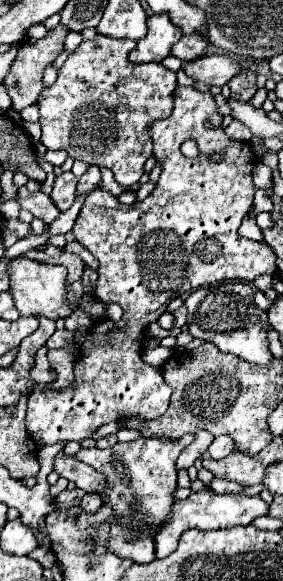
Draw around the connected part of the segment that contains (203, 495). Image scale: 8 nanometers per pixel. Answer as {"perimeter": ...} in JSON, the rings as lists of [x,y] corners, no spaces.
{"perimeter":[[[191,492],[187,500],[175,500],[171,508],[171,516],[163,528],[155,534],[155,558],[169,556],[179,542],[179,536],[189,528],[199,530],[217,530],[217,528],[233,528],[233,526],[247,526],[253,518],[267,514],[267,504],[259,496],[241,496],[241,494],[213,494],[213,492]]]}

